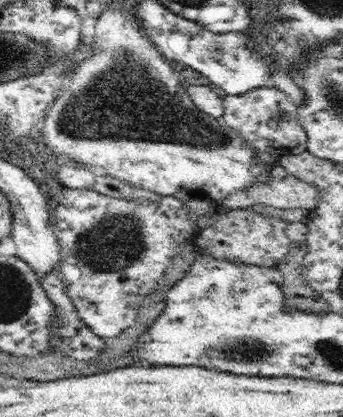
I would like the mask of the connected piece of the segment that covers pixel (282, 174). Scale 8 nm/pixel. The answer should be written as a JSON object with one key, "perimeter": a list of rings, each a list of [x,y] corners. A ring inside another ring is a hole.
{"perimeter":[[[277,163],[271,166],[268,184],[257,183],[245,191],[227,196],[221,205],[228,209],[247,209],[248,206],[264,204],[275,206],[277,210],[305,208],[311,211],[318,202],[317,187],[299,180]]]}

